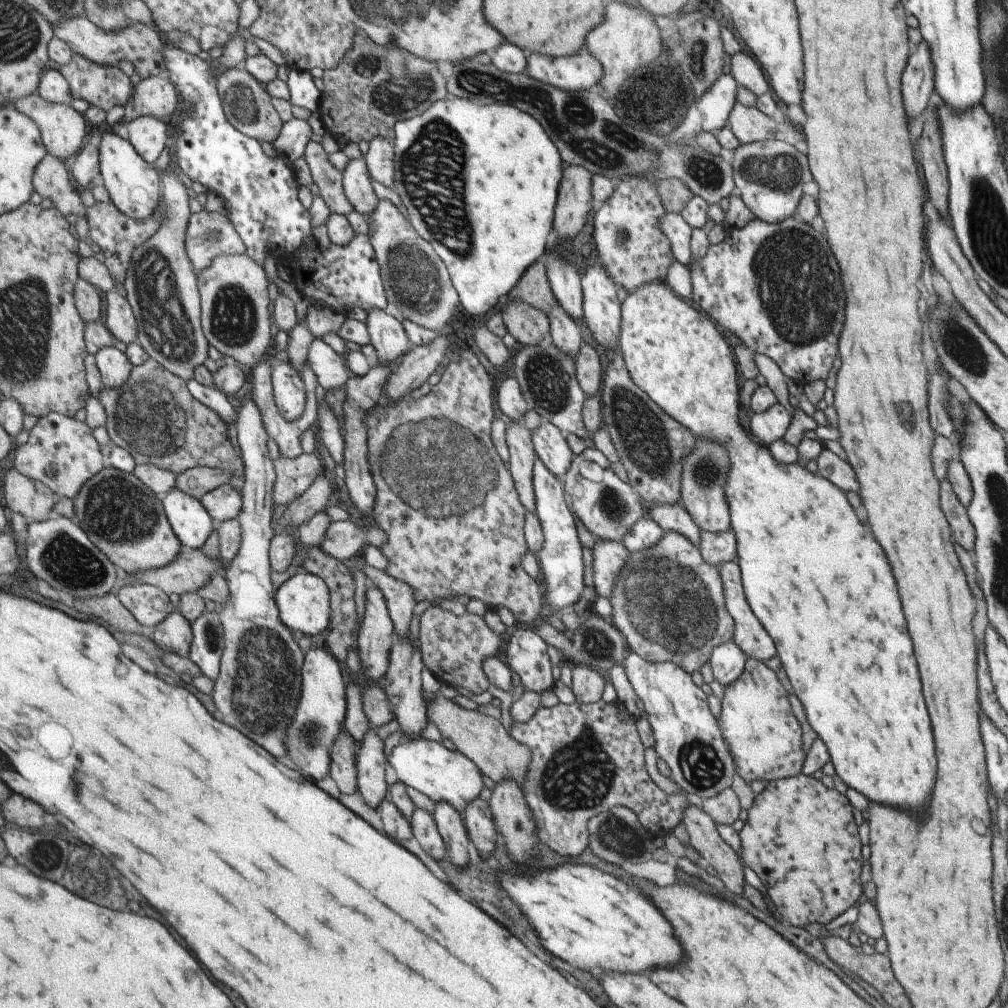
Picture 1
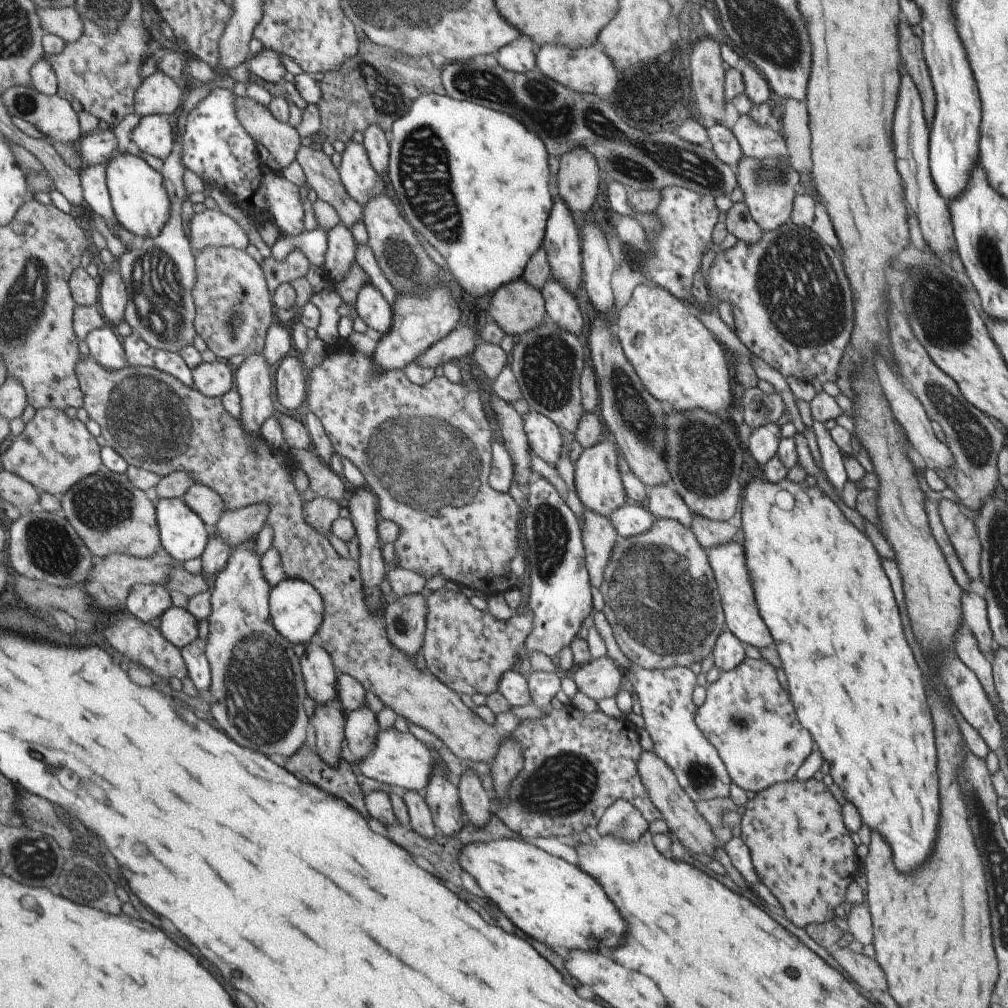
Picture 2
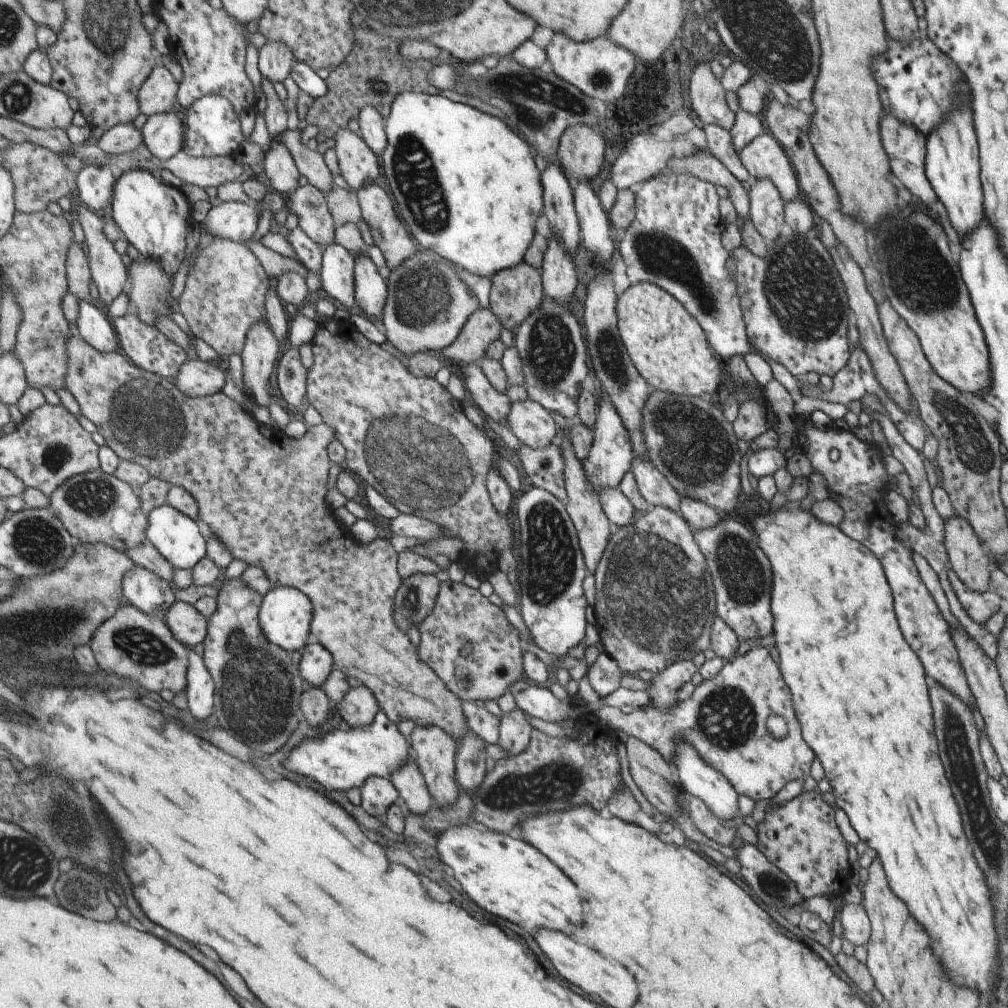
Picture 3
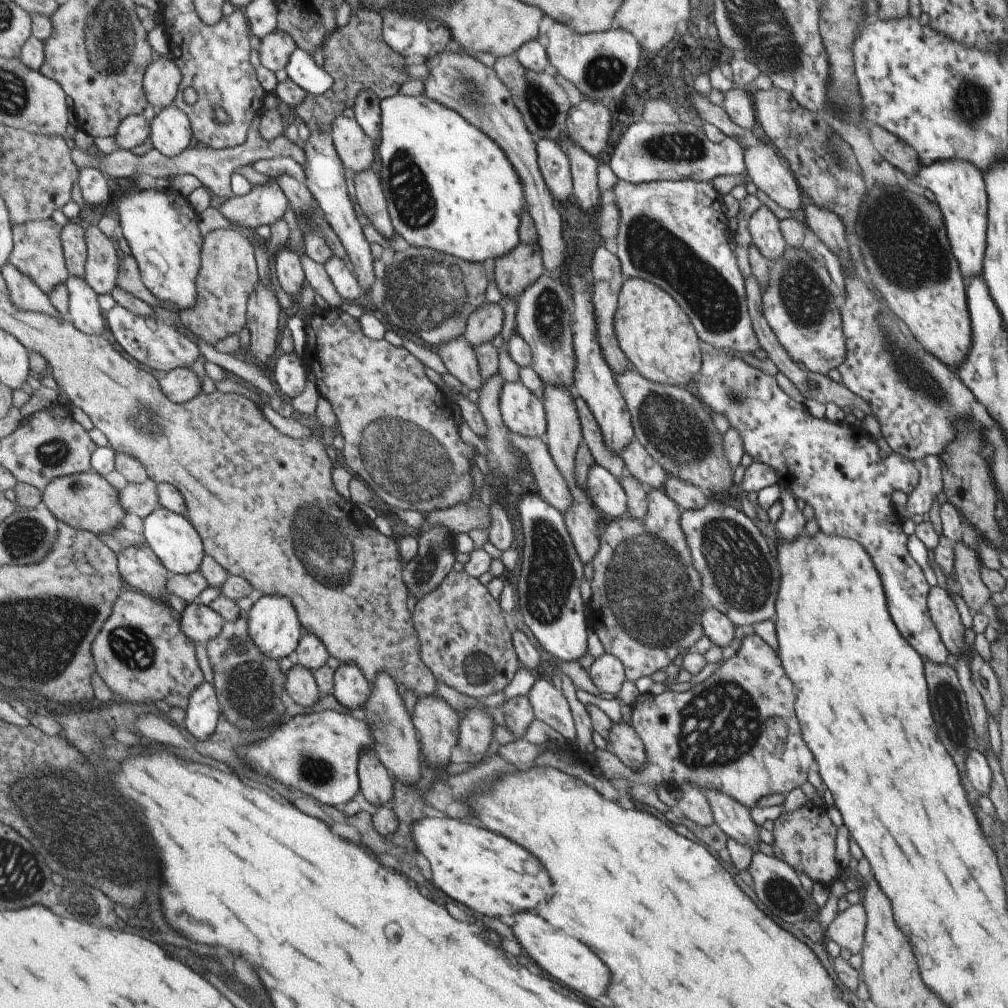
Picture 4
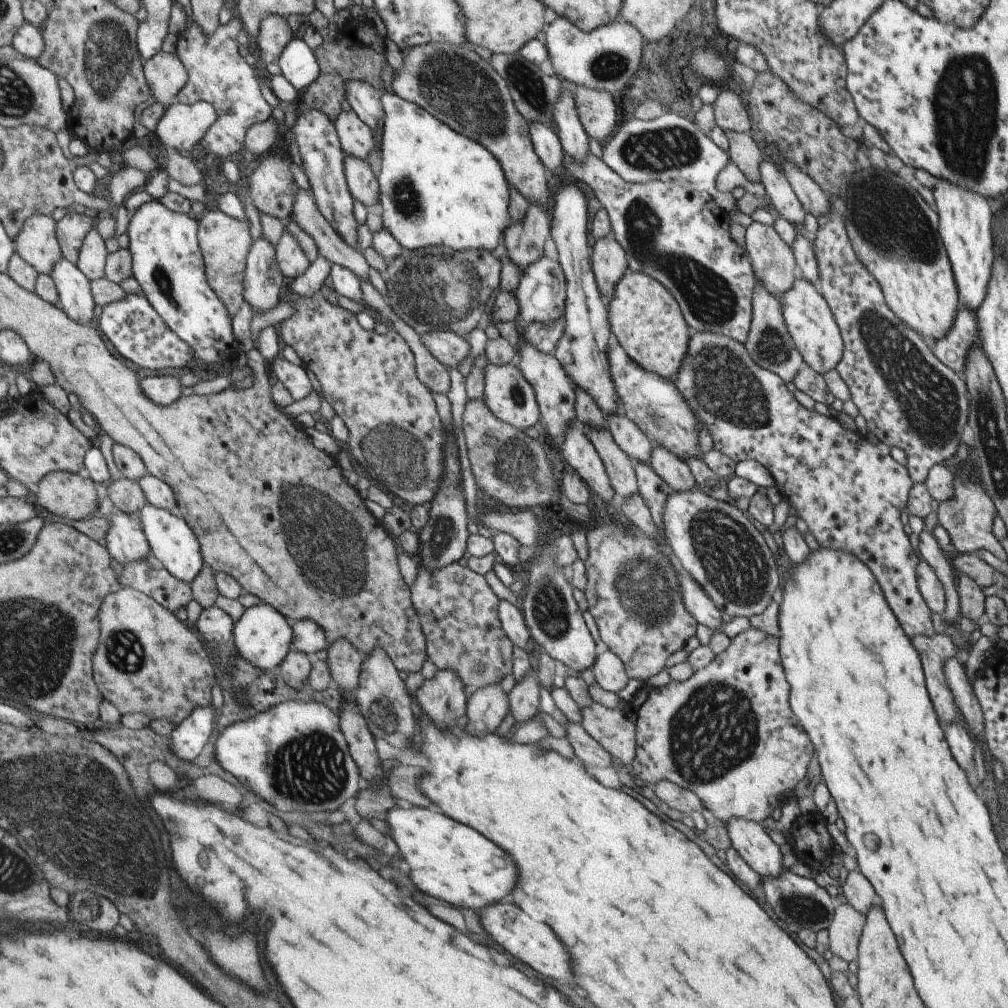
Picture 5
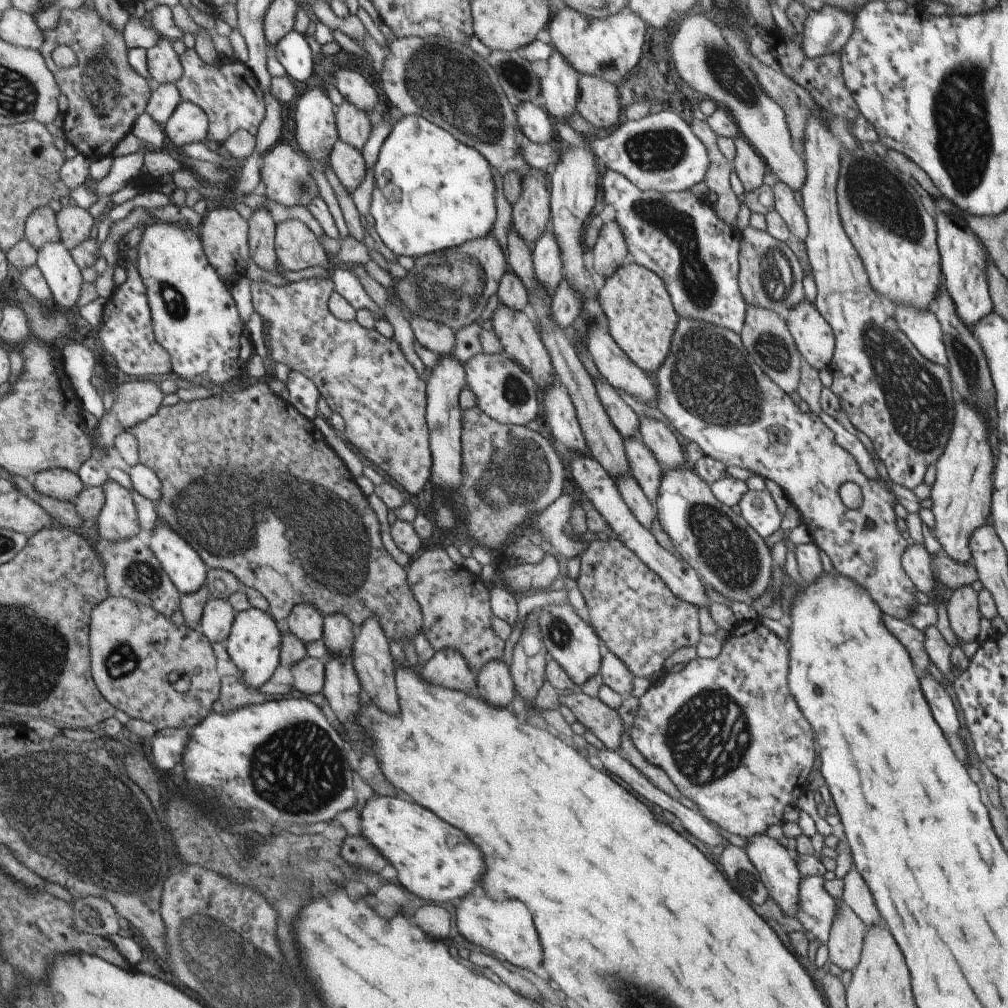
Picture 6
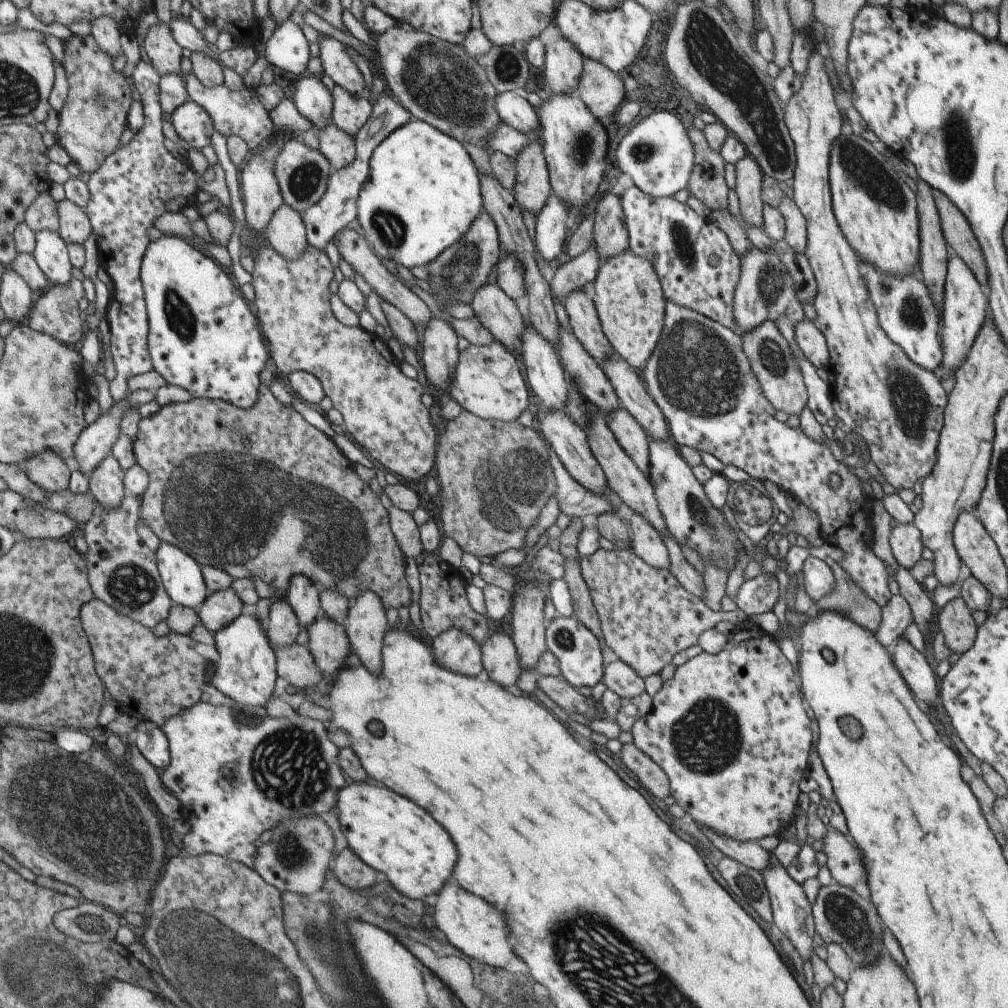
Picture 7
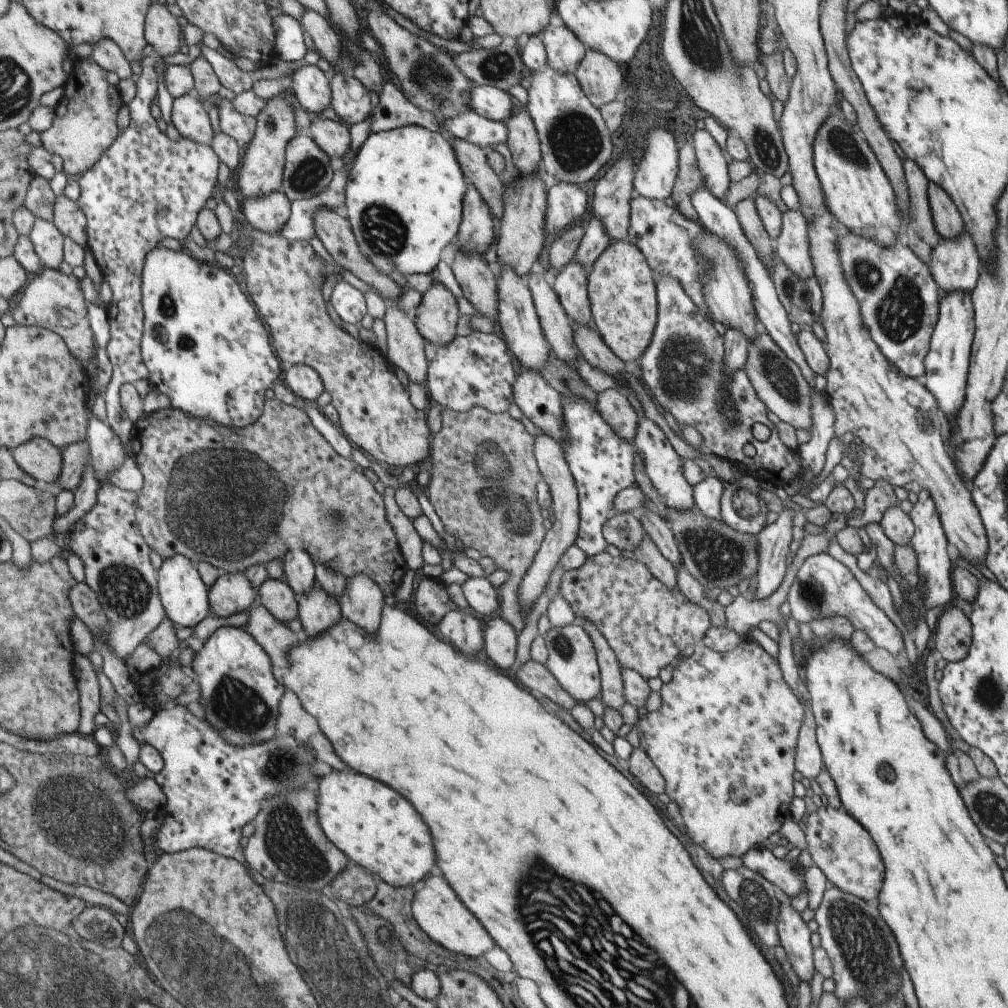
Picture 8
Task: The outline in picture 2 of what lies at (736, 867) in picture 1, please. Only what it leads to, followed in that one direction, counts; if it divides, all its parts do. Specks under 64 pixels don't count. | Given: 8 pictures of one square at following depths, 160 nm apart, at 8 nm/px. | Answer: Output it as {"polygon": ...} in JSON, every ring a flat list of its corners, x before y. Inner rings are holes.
{"polygon":[[641,750,637,762,635,762,635,770,639,782,645,788,645,794,648,795,650,802,657,808,661,820,665,822,669,831,675,834,679,842,687,848,691,854,705,854,713,859,715,848,720,846,715,840,713,832,709,830,707,822,701,818,699,812,695,809,694,803,685,795,685,792,677,785,673,772,669,766,653,752]]}

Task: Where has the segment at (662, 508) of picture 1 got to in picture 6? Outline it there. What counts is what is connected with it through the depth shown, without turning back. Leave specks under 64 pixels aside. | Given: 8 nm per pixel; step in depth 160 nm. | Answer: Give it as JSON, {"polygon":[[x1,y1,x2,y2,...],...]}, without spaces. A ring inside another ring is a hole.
{"polygon":[[601,376,593,377,597,398,607,414,608,420,622,438,637,436,639,418,637,414,617,396,617,390,605,382]]}

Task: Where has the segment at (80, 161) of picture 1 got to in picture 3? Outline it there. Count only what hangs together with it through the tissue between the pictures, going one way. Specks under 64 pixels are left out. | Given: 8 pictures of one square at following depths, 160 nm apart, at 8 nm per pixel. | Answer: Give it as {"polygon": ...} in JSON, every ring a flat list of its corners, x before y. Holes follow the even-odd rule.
{"polygon":[[132,123,115,125,101,140,97,146,107,154,127,154,143,144,141,131]]}

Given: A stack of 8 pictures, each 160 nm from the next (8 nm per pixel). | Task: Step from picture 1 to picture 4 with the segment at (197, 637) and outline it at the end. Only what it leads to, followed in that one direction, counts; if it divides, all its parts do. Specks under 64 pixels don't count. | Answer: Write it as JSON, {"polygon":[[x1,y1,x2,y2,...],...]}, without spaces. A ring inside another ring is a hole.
{"polygon":[[205,681,198,686,192,692,185,712,183,726,191,730,199,740,207,740,215,732,217,719,221,716,214,684]]}

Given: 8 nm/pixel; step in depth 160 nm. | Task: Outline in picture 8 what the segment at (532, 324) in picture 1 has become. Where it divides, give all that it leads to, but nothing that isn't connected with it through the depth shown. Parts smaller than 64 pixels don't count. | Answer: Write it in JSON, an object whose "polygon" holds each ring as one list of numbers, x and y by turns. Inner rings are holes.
{"polygon":[[520,105,512,110,505,126,505,144,511,155,511,162,518,174,529,176,537,172,540,165,539,140,531,118]]}

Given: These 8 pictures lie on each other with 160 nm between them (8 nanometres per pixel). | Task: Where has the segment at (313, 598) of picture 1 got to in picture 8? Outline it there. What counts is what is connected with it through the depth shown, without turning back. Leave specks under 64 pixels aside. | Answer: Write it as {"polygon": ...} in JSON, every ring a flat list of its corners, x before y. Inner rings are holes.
{"polygon":[[233,626,217,628,194,656,192,670,200,685,200,711,224,736,225,742,233,746,261,744,275,734,277,702,284,687,273,678,267,656,264,648,247,631]]}

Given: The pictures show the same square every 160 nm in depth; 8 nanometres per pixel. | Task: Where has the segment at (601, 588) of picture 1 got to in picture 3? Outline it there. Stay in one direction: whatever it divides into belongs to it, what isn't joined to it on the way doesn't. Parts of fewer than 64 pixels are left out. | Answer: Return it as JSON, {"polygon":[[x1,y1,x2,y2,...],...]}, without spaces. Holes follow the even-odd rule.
{"polygon":[[568,430,566,435,557,432,555,441,558,442,564,458,564,469,562,471,567,497,564,507,567,511,568,517,571,519,574,529,576,530,579,548,582,552,583,562,587,573,594,574,596,564,605,550,608,538,611,536,609,533,609,521,605,516,605,513,601,510,598,494,593,490,592,486,585,478,580,463,581,460,575,456,574,450,570,445,570,441,568,440]]}

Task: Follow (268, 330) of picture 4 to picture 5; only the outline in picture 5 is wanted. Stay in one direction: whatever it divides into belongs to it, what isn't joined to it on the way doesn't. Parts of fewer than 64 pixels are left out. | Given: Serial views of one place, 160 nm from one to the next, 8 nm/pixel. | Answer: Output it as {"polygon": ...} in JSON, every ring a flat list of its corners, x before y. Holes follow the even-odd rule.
{"polygon":[[259,237,248,252,243,284,244,301,252,312,273,308,279,302,283,276,277,266,275,248]]}

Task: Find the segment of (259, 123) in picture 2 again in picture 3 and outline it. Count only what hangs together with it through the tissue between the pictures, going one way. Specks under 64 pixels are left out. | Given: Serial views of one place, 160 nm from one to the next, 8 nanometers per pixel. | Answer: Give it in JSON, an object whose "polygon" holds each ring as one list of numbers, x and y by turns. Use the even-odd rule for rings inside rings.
{"polygon":[[275,137,269,142,263,156,262,172,275,191,281,194,292,193,298,186,299,175,292,156,283,143,275,141]]}

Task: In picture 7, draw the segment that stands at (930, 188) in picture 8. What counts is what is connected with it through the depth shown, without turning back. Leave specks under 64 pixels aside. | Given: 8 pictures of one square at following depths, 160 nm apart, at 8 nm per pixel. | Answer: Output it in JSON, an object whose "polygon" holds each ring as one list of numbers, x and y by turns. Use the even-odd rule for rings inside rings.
{"polygon":[[935,189,932,192,934,205,940,220,940,229,948,249,959,256,971,269,982,290,987,290,988,274,981,247,965,217,951,204,951,201]]}

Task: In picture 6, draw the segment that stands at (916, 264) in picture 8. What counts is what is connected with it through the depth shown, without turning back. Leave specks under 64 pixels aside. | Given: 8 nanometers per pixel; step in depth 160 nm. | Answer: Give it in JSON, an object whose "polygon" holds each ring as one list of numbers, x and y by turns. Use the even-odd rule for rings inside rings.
{"polygon":[[895,304,893,320,897,330,909,340,909,344,937,366,946,366,947,358,943,346,941,328,937,318,929,310,915,310,909,304]]}

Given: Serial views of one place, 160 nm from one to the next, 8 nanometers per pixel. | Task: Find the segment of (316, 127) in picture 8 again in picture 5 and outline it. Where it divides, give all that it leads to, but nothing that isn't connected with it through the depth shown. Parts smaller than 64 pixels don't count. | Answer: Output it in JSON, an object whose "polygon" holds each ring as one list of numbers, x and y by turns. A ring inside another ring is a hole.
{"polygon":[[344,155,344,179,355,200,359,200,365,208,378,202,378,180,371,173,367,161]]}

